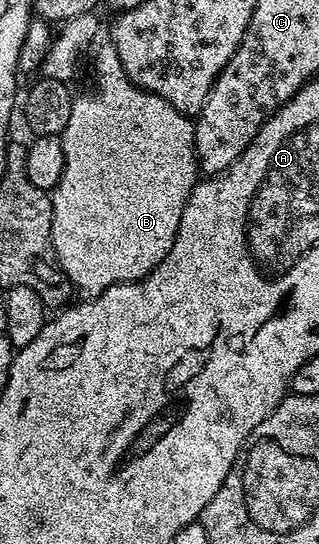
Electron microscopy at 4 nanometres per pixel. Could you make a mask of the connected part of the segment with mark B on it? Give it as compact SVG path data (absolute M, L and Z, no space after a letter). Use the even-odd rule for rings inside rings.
M104 44L96 52L95 70L99 73L95 78L95 91L92 94L78 95L75 98L73 112L69 116L69 124L63 129L61 137L65 148L65 172L51 194L51 207L53 208L51 239L55 249L55 261L59 263L60 270L66 274L72 287L78 293L80 290L87 298L96 298L98 294L105 292L110 286L116 286L122 282L140 281L165 260L165 256L173 248L177 228L181 224L181 216L185 212L187 201L197 181L195 128L192 119L188 115L177 112L177 108L173 108L161 96L150 94L147 90L132 84L121 68L121 60L117 56L114 46Z

